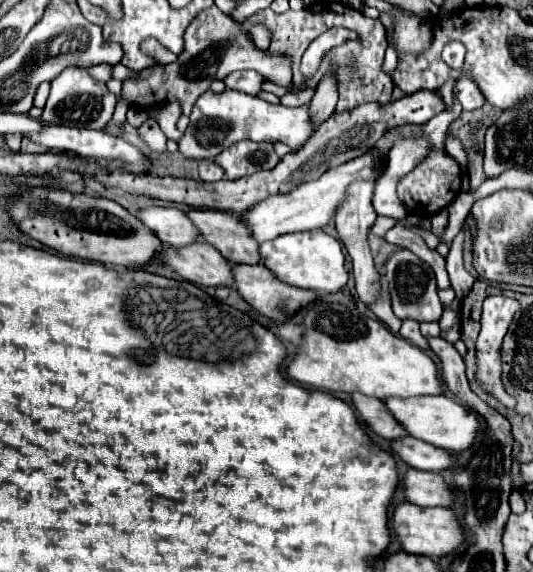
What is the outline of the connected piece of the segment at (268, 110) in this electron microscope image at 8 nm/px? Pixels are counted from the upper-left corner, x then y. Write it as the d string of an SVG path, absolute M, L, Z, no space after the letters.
M224 90L222 94L204 92L190 114L190 124L178 142L178 152L194 160L214 160L222 150L240 140L254 142L282 142L294 150L300 150L302 144L312 136L314 126L310 124L308 106L286 108L282 104L268 104L256 96L248 96L236 90Z

